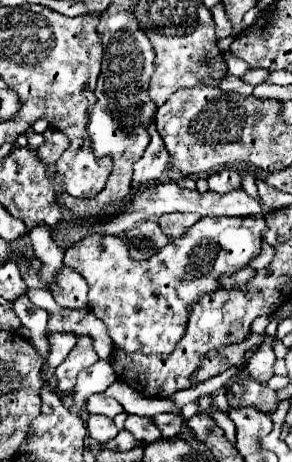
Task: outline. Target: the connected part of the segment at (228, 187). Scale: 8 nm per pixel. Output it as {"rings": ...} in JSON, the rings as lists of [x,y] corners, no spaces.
{"rings":[[[224,168],[208,178],[208,186],[212,192],[218,192],[218,194],[240,190],[242,188],[242,172],[232,170],[232,168]]]}

